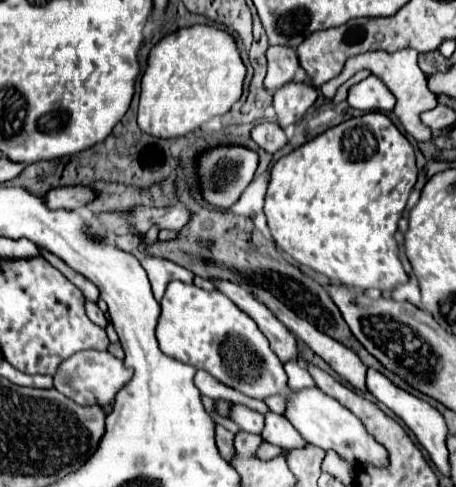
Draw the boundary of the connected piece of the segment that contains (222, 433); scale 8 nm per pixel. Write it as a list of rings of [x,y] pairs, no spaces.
[[[217,426],[217,448],[219,448],[219,452],[221,452],[221,456],[225,458],[225,460],[231,460],[233,458],[233,454],[235,454],[235,450],[233,450],[233,438],[235,438],[235,434],[233,432],[229,432],[227,428],[223,428],[223,426]]]

